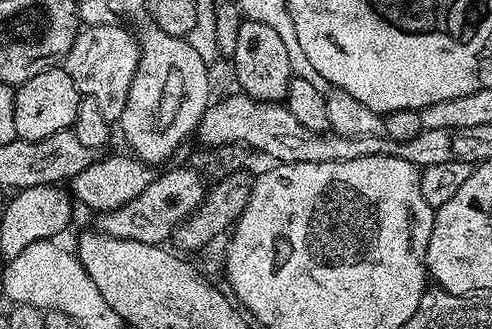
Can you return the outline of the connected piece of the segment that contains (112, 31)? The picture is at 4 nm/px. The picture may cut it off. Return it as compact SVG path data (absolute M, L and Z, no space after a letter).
M120 22L82 26L72 49L63 60L63 70L67 77L71 77L71 81L75 81L75 89L84 98L95 101L95 105L99 105L103 115L110 121L120 120L141 56L134 32L121 26Z

